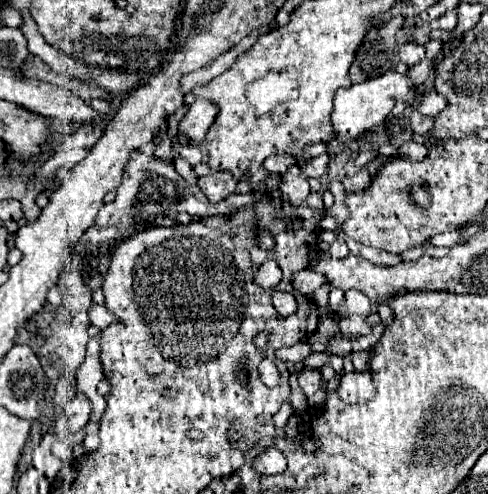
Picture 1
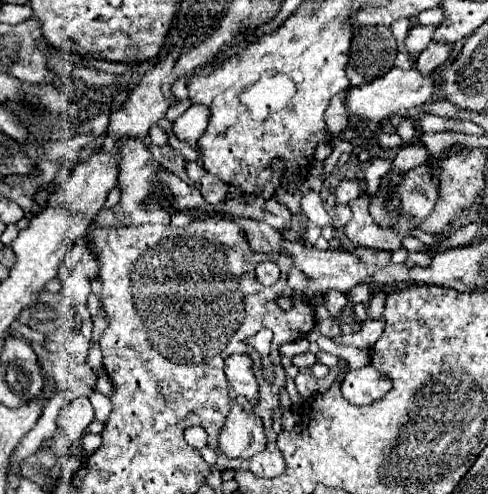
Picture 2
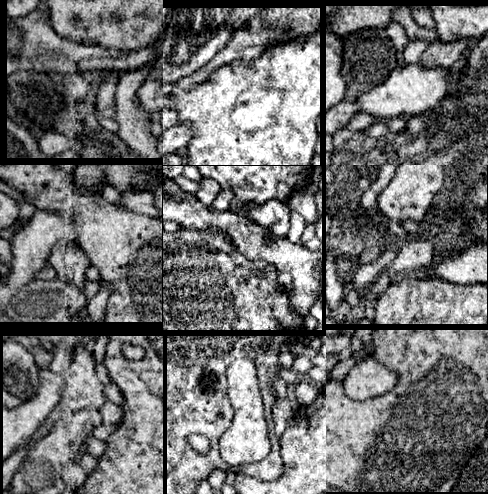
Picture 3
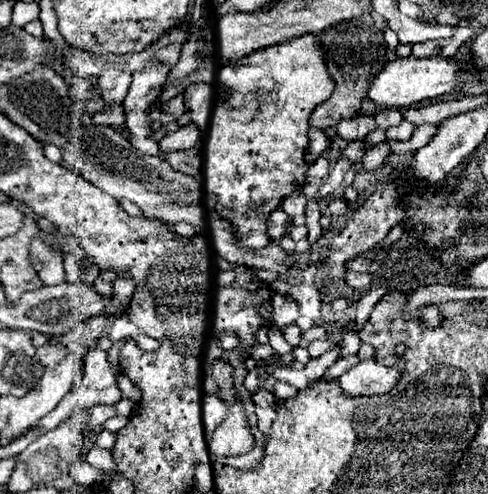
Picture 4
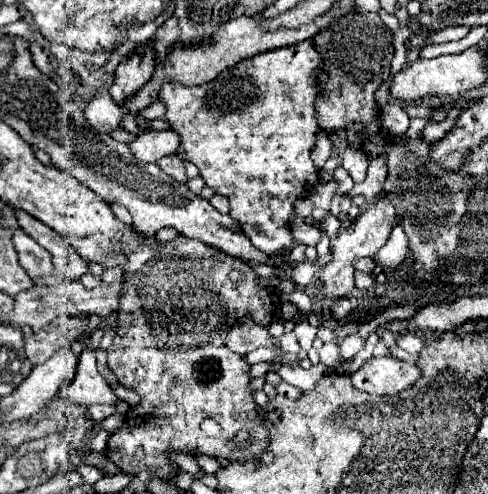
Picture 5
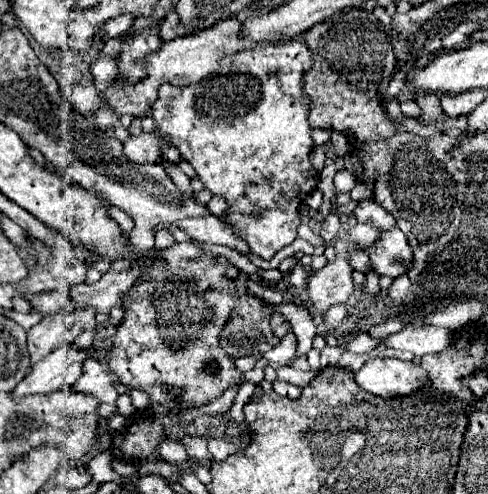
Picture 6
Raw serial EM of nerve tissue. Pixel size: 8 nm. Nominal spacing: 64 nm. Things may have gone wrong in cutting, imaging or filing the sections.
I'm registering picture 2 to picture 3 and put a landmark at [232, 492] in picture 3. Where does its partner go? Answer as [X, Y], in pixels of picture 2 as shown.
[228, 486]

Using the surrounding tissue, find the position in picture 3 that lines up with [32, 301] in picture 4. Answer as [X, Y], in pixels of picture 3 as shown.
[22, 293]

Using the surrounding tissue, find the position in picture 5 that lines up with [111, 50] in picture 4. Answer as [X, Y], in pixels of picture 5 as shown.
[96, 50]

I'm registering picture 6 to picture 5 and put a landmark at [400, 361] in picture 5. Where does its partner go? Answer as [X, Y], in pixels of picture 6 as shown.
[400, 361]

